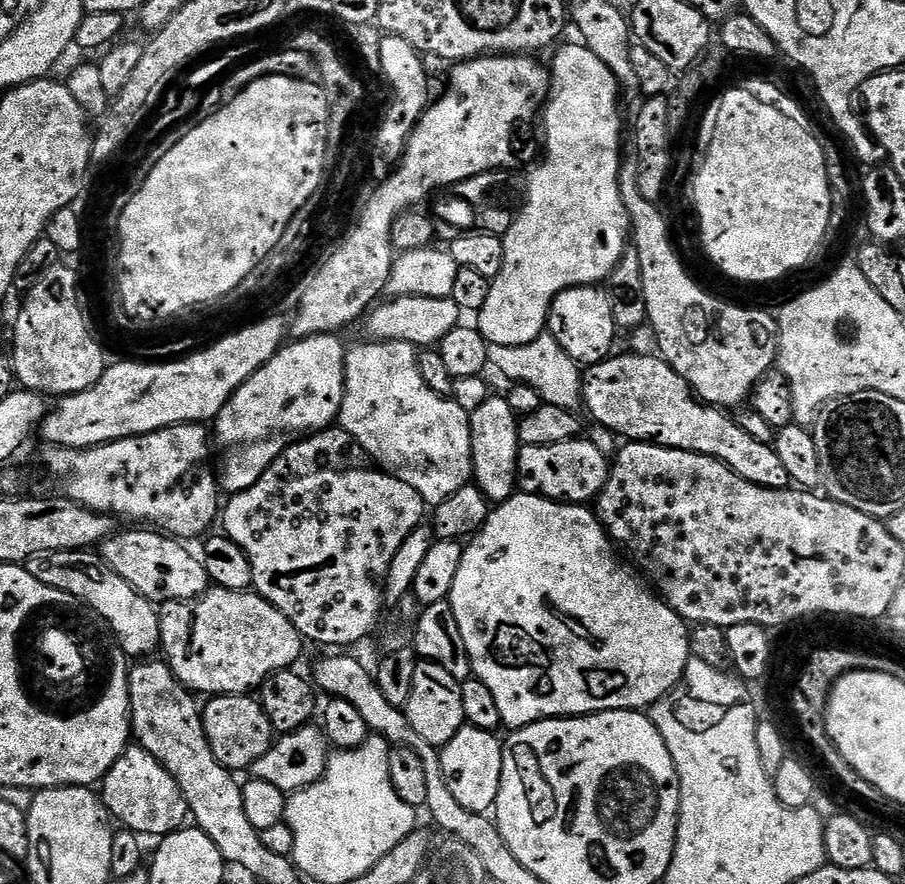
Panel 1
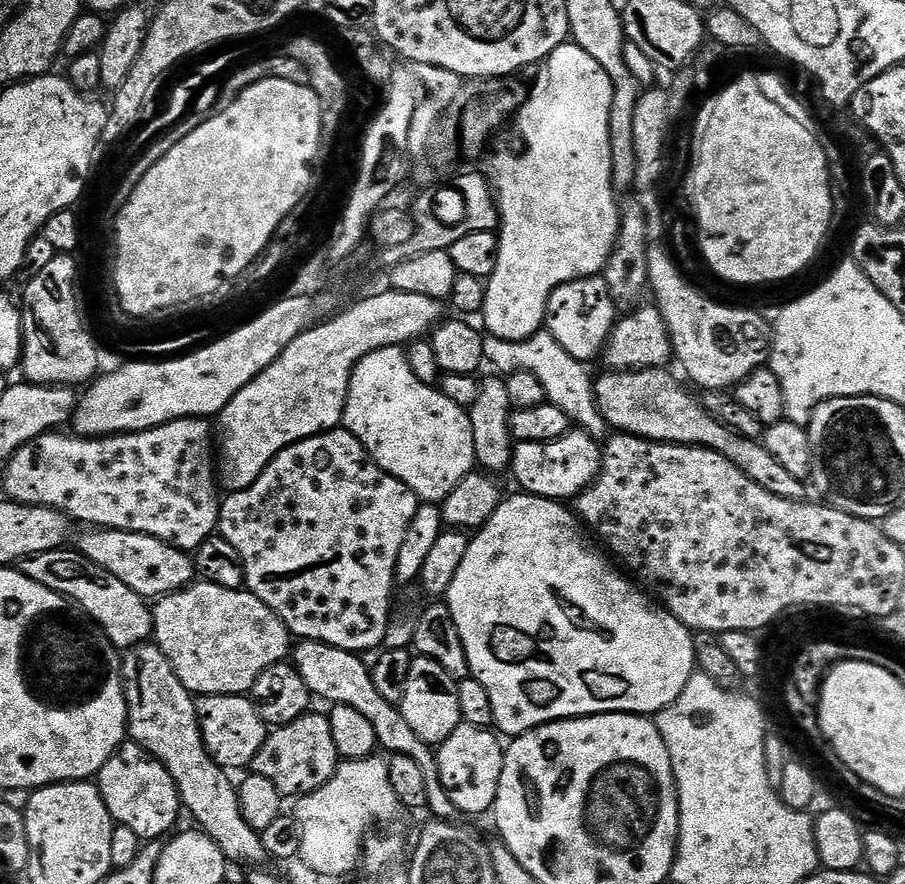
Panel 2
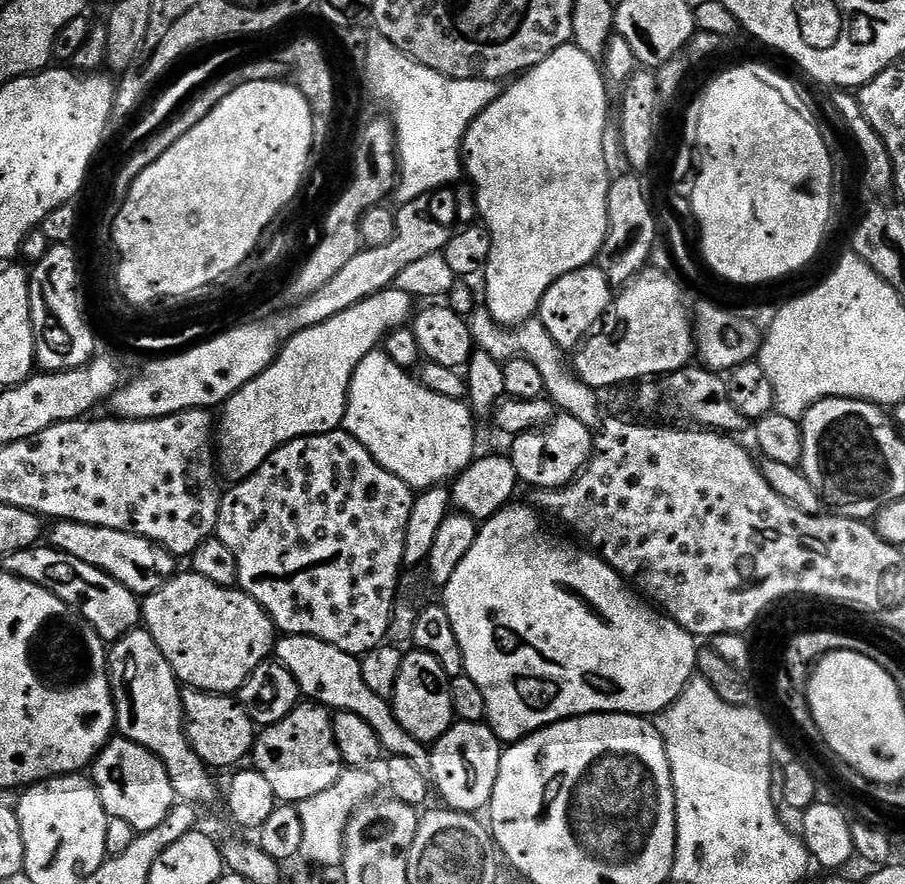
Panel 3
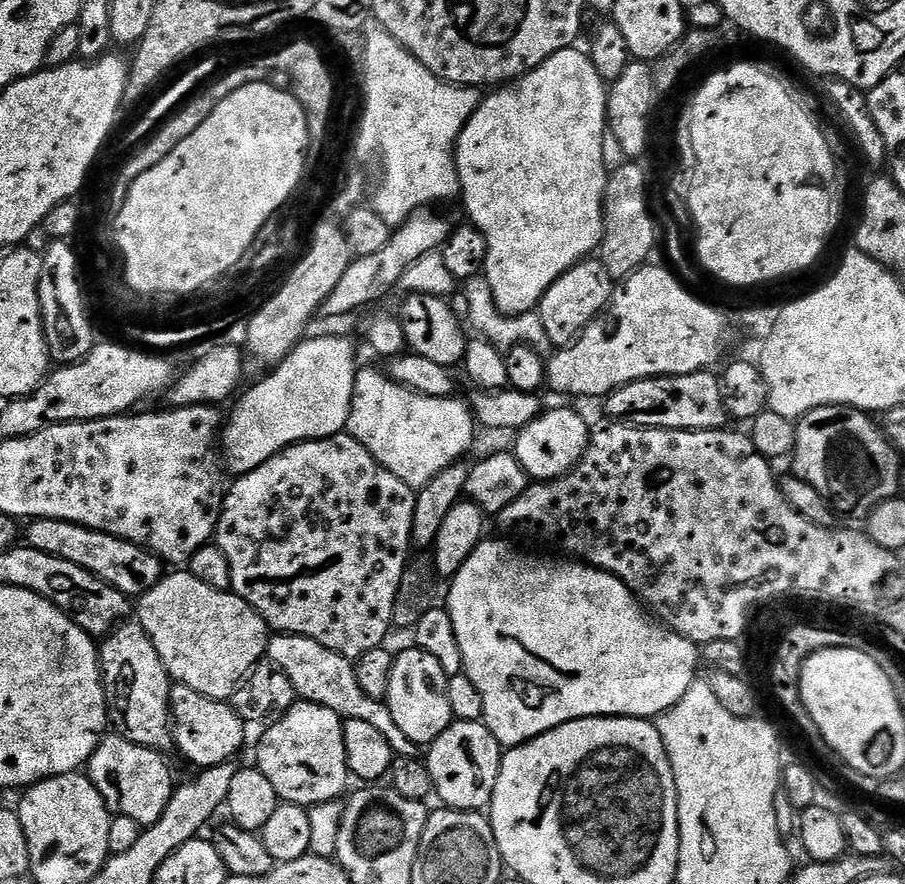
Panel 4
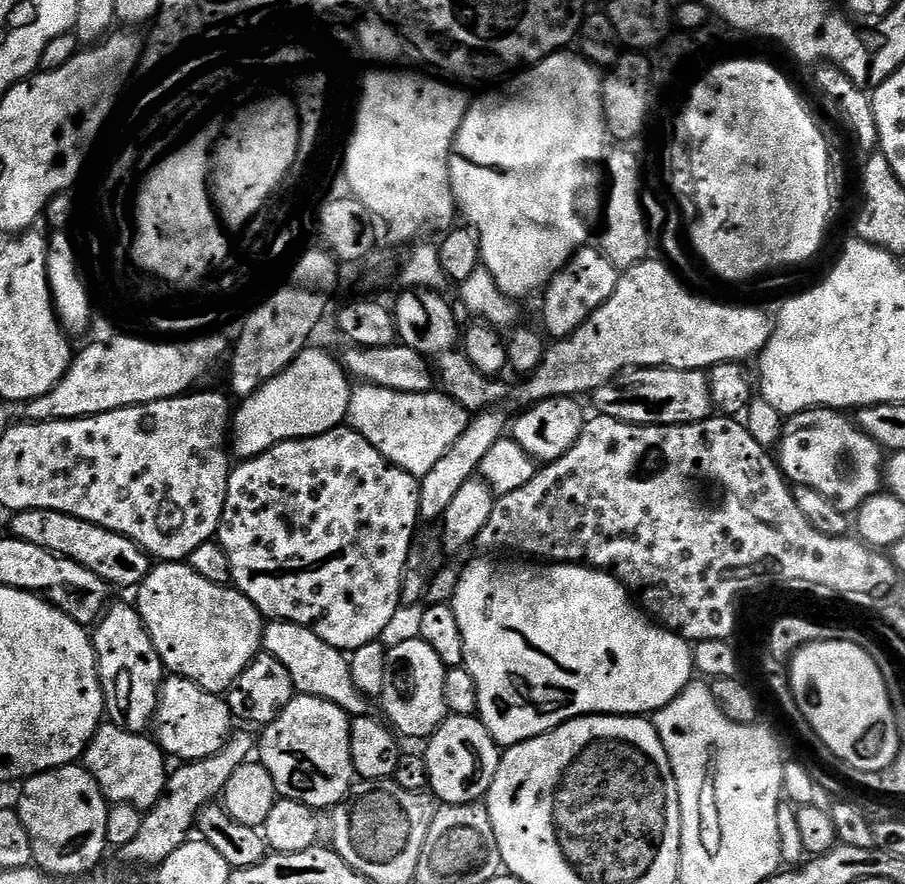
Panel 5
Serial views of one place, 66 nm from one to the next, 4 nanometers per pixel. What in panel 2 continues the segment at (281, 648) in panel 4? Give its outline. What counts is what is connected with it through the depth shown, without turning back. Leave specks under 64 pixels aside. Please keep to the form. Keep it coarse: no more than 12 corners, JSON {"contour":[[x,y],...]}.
{"contour":[[300,640],[294,663],[313,697],[354,706],[379,747],[414,758],[427,811],[458,813],[438,774],[437,749],[374,687],[355,652]]}

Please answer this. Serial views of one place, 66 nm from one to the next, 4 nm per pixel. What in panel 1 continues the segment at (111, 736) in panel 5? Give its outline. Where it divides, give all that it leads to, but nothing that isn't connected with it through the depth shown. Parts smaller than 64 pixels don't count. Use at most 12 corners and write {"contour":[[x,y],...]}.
{"contour":[[129,746],[102,781],[113,821],[163,838],[186,824],[178,782]]}

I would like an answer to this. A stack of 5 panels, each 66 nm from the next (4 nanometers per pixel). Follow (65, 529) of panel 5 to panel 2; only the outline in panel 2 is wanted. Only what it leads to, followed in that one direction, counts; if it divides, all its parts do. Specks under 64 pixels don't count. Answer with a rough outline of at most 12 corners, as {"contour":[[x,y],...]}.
{"contour":[[88,530],[78,551],[134,594],[168,596],[194,560],[153,536]]}

